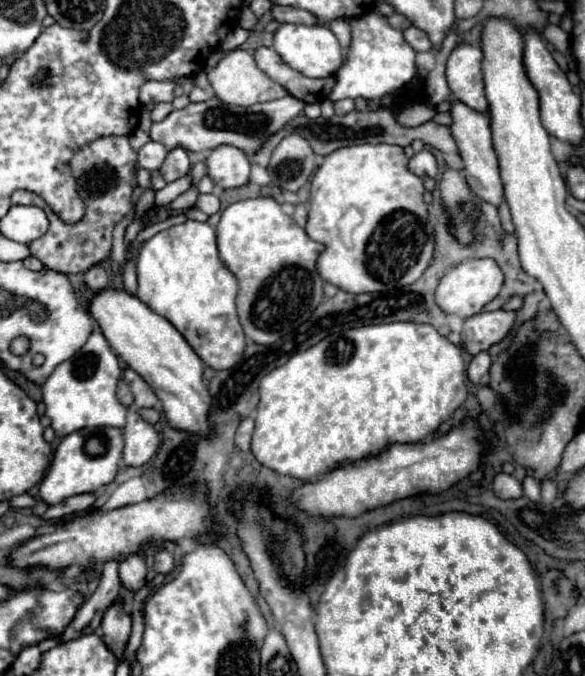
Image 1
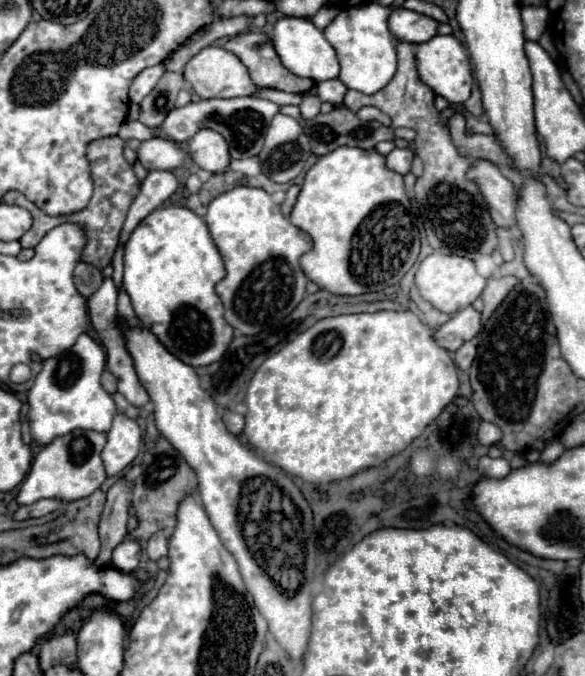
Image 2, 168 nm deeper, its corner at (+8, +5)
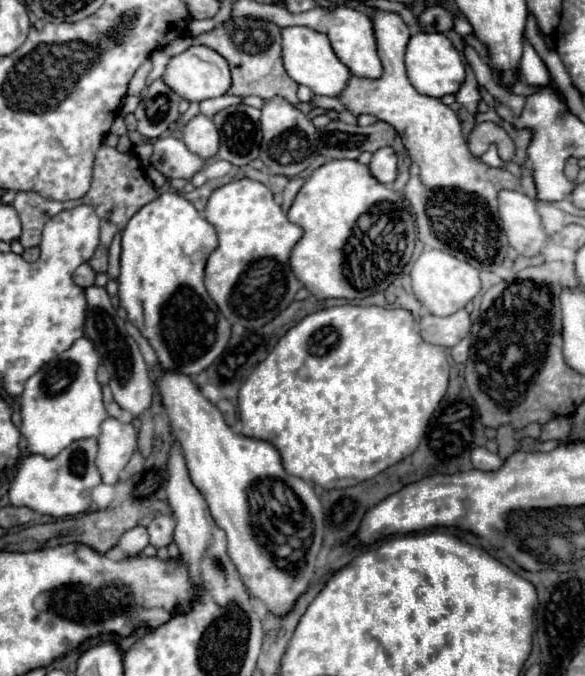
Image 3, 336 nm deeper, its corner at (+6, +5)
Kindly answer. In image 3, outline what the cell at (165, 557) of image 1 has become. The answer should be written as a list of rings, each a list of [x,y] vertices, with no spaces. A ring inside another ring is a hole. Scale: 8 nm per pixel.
[[[156,516],[148,524],[148,534],[150,534],[150,544],[156,548],[168,546],[172,542],[174,534],[174,518],[172,516]]]

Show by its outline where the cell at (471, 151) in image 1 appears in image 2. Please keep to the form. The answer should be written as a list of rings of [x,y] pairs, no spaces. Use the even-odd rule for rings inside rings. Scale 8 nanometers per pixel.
[[[478,158],[468,170],[468,180],[472,180],[480,188],[494,224],[516,228],[514,212],[518,190],[514,190],[514,184],[502,174],[502,170],[494,162]]]

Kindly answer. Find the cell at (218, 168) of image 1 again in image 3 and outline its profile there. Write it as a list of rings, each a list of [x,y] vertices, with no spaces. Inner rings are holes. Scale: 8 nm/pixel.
[[[196,114],[192,120],[186,122],[182,130],[182,140],[190,148],[190,152],[208,160],[218,152],[220,138],[218,130],[214,128],[214,122],[204,114]]]

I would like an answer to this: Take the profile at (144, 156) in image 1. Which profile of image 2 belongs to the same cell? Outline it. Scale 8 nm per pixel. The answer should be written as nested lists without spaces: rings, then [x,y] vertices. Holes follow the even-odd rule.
[[[150,138],[140,144],[138,162],[148,170],[174,170],[182,166],[184,152],[172,140]]]

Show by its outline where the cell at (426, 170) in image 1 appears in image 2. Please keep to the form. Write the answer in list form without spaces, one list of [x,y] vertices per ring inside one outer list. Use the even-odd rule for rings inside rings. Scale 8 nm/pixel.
[[[394,148],[386,156],[386,166],[398,174],[408,174],[414,160],[414,152],[410,148]]]

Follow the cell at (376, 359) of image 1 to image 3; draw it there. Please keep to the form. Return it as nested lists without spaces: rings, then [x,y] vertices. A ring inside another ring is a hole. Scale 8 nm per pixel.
[[[336,306],[328,310],[320,310],[314,314],[308,314],[304,320],[300,320],[294,328],[290,328],[274,346],[274,350],[262,360],[256,370],[248,376],[244,386],[238,392],[238,410],[240,410],[240,422],[242,422],[242,434],[250,438],[260,438],[266,442],[272,442],[280,456],[286,472],[290,476],[298,476],[306,482],[318,484],[326,490],[332,488],[348,488],[356,486],[362,480],[374,478],[382,470],[398,464],[400,460],[408,458],[420,444],[426,426],[430,422],[432,412],[438,408],[442,396],[446,394],[448,388],[448,358],[444,348],[428,344],[422,340],[418,332],[418,322],[412,318],[410,312],[398,310],[398,308],[378,308],[378,306]]]

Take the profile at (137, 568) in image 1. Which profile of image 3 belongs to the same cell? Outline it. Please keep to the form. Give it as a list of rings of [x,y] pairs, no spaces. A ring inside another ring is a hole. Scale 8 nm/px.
[[[136,526],[132,530],[128,530],[120,542],[118,542],[118,550],[124,556],[136,556],[138,552],[142,552],[148,546],[148,532],[144,526]]]

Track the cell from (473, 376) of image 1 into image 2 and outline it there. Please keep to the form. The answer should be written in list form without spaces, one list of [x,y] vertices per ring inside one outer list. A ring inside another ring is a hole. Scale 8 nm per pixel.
[[[464,342],[454,354],[454,362],[460,370],[468,370],[472,366],[474,358],[476,358],[476,346],[472,342]]]

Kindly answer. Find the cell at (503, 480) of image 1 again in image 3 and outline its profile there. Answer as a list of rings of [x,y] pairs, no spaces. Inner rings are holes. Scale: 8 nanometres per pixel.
[[[484,446],[474,448],[472,454],[470,454],[470,460],[472,460],[472,464],[474,464],[476,470],[486,470],[486,472],[488,470],[498,470],[504,464],[504,460],[498,454],[486,450]]]

